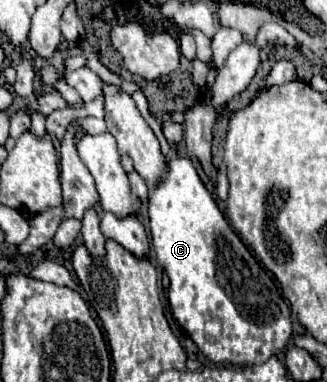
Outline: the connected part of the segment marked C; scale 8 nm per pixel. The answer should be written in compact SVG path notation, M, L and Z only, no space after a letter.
M174 156L166 162L166 176L154 188L150 188L148 216L152 248L156 252L158 264L170 278L170 312L196 342L200 352L212 362L230 362L234 366L262 364L272 354L280 354L292 336L288 304L284 302L270 274L260 266L260 262L242 244L238 234L230 228L188 156Z

